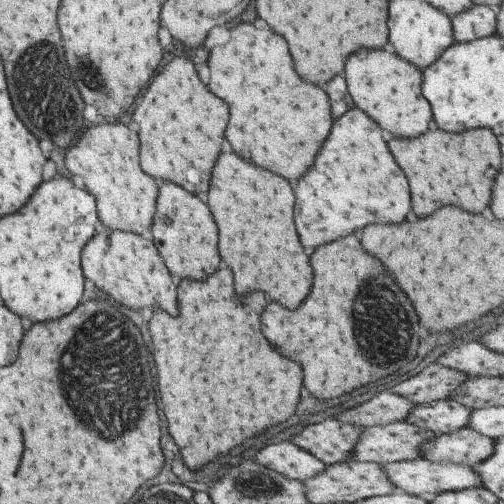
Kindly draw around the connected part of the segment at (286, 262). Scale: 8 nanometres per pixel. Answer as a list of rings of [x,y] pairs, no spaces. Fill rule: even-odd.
[[[226,152],[216,162],[208,208],[218,224],[218,250],[226,266],[234,272],[238,294],[264,290],[268,300],[296,310],[312,288],[312,268],[294,226],[294,192],[288,180],[244,162],[234,152]]]

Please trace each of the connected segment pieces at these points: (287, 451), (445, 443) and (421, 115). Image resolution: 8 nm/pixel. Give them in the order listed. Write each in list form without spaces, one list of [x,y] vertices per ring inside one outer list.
[[[294,442],[270,444],[258,456],[256,462],[299,481],[314,478],[327,470],[327,464]]]
[[[464,428],[456,432],[436,436],[423,446],[422,458],[432,462],[453,462],[473,467],[489,459],[495,451],[496,441],[474,429]]]
[[[384,49],[360,50],[358,54],[350,56],[344,74],[354,104],[362,112],[368,112],[368,116],[382,130],[398,138],[416,138],[430,128],[430,103],[420,92],[423,73],[395,52],[386,52]]]

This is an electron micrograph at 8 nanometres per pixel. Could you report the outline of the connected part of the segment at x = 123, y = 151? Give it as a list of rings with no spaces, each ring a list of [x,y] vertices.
[[[102,124],[94,126],[84,132],[80,142],[66,154],[66,168],[74,178],[80,178],[84,188],[92,192],[96,198],[96,208],[98,208],[98,218],[106,228],[112,228],[114,231],[126,230],[126,232],[148,236],[154,214],[156,214],[156,196],[158,196],[158,186],[156,182],[146,176],[140,168],[138,160],[138,134],[134,134],[130,128],[124,124]]]

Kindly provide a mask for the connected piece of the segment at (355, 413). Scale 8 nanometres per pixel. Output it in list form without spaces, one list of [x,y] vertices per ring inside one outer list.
[[[389,390],[376,394],[360,406],[342,412],[335,419],[340,420],[342,423],[363,427],[384,426],[404,421],[415,406],[414,401]]]

